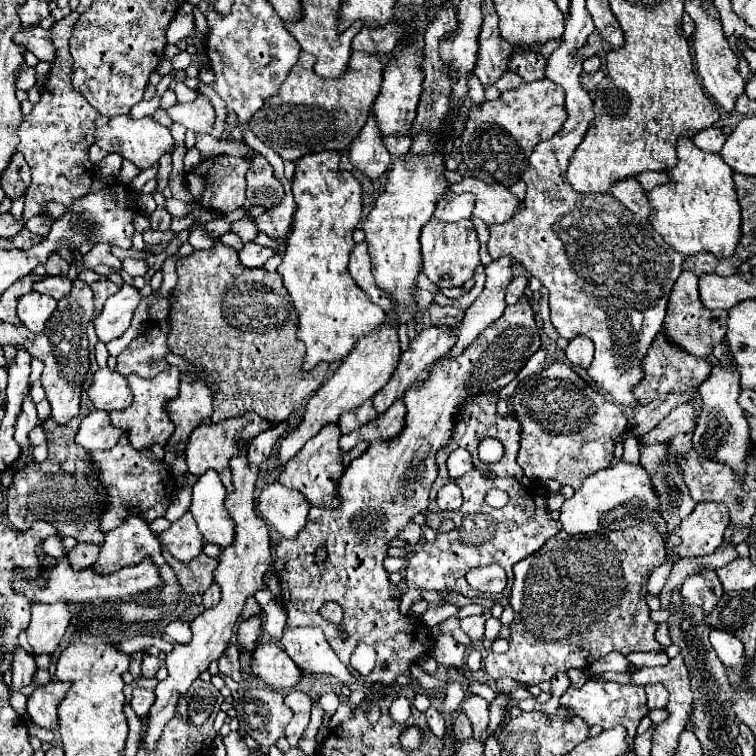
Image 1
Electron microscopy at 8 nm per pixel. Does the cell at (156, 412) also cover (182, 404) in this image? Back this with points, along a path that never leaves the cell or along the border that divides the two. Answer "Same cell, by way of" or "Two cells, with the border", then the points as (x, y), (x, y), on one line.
Two cells, with the border (165, 448), (175, 430), (173, 420), (170, 420), (168, 416), (166, 404), (178, 396), (179, 383), (181, 381)

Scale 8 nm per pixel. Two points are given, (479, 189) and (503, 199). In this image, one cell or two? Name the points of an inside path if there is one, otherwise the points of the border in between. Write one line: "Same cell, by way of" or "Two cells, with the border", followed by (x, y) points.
Same cell, by way of (490, 197)

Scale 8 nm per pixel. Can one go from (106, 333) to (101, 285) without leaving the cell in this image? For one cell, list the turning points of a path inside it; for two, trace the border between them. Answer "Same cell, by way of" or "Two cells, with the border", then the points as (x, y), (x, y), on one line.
Two cells, with the border (94, 318), (100, 316), (104, 304), (106, 303), (106, 300), (110, 296), (116, 294), (116, 292), (119, 292), (120, 288)

